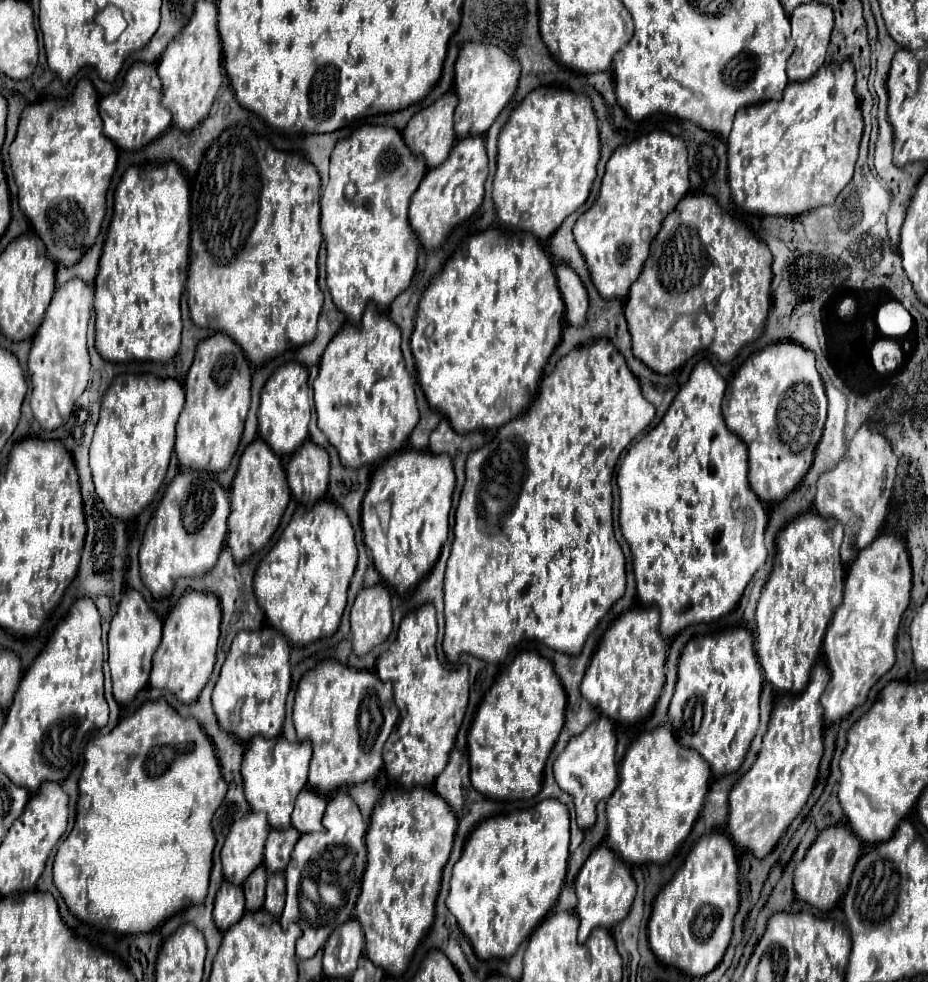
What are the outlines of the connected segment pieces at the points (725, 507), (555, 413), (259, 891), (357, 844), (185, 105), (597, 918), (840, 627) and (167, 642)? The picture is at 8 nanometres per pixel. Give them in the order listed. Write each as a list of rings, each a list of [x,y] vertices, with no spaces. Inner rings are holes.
[[[708,359],[696,363],[688,383],[678,391],[664,419],[630,447],[618,469],[620,529],[630,545],[638,599],[660,609],[660,635],[670,639],[684,627],[730,613],[756,569],[766,559],[764,531],[768,515],[748,485],[748,453],[740,437],[724,423],[722,399],[726,381]]]
[[[596,341],[596,343],[590,343],[590,345],[584,345],[584,347],[578,347],[574,349],[572,353],[568,353],[568,357],[564,357],[564,361],[560,361],[560,365],[556,365],[554,373],[543,377],[540,382],[540,393],[536,397],[536,401],[532,403],[532,409],[524,415],[524,417],[518,417],[516,421],[510,421],[508,425],[502,425],[496,433],[496,437],[492,441],[488,441],[486,445],[482,445],[480,449],[472,451],[466,459],[466,483],[464,483],[464,489],[462,489],[462,495],[460,495],[460,503],[458,503],[458,509],[456,509],[456,525],[454,525],[454,543],[452,543],[452,553],[448,557],[448,565],[446,565],[446,577],[444,577],[444,603],[446,603],[446,629],[444,629],[444,641],[442,641],[442,649],[444,649],[444,655],[448,661],[458,661],[460,655],[468,653],[468,655],[474,655],[486,663],[502,663],[506,657],[508,657],[508,649],[516,643],[520,643],[524,639],[524,633],[526,637],[530,639],[536,639],[540,643],[544,643],[546,647],[554,649],[554,651],[560,651],[560,653],[568,653],[568,655],[578,655],[588,639],[588,635],[594,631],[594,627],[600,623],[600,619],[612,609],[612,605],[624,595],[626,591],[626,571],[624,571],[624,555],[622,555],[622,549],[618,545],[618,541],[614,539],[614,529],[612,529],[612,473],[614,473],[614,467],[616,467],[616,461],[620,457],[620,453],[624,451],[624,447],[638,435],[642,433],[650,421],[654,419],[654,405],[648,403],[640,391],[640,385],[638,385],[638,379],[632,375],[632,371],[628,369],[622,353],[610,343],[610,341]]]
[[[260,865],[260,869],[256,869],[256,873],[252,873],[252,877],[248,877],[248,881],[244,883],[244,895],[246,895],[246,905],[248,911],[258,911],[264,905],[264,889],[266,889],[266,869]]]
[[[340,791],[328,801],[322,825],[324,825],[322,831],[306,833],[300,837],[292,853],[292,861],[288,863],[288,869],[284,873],[286,907],[280,917],[280,925],[284,925],[284,929],[290,923],[302,925],[304,935],[296,943],[296,957],[300,961],[314,957],[314,953],[320,947],[324,947],[330,933],[352,917],[362,887],[362,875],[366,863],[366,845],[364,845],[366,823],[360,815],[358,805],[352,801],[352,797],[348,797],[348,793]],[[302,897],[310,899],[318,909],[314,913],[314,919],[300,907]]]
[[[198,1],[192,21],[184,33],[168,45],[158,61],[162,79],[162,105],[172,113],[172,121],[180,131],[192,131],[210,111],[222,83],[222,43],[218,37],[218,3]]]
[[[600,845],[596,851],[590,853],[590,857],[586,859],[576,877],[574,889],[578,897],[576,915],[580,919],[580,933],[578,933],[580,943],[586,943],[586,939],[596,927],[610,931],[612,925],[616,925],[616,921],[622,921],[628,915],[628,909],[636,895],[636,883],[630,875],[630,869],[606,845]]]
[[[880,535],[860,557],[856,557],[854,565],[846,575],[842,603],[838,605],[834,619],[824,637],[824,653],[830,669],[830,683],[822,693],[822,709],[826,723],[838,723],[844,715],[848,715],[854,707],[862,705],[868,697],[872,685],[894,665],[894,643],[896,631],[902,619],[902,613],[908,607],[912,585],[912,567],[908,565],[908,551],[904,549],[904,541],[894,535]]]
[[[186,591],[176,607],[163,622],[162,643],[154,655],[150,685],[156,689],[168,689],[182,703],[192,703],[200,695],[200,689],[208,683],[216,663],[220,637],[220,603],[210,593]]]

